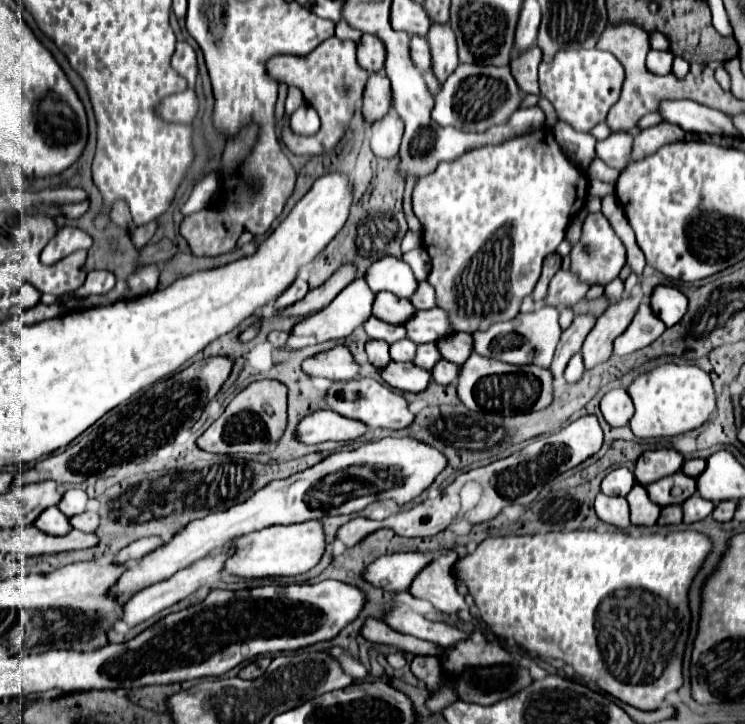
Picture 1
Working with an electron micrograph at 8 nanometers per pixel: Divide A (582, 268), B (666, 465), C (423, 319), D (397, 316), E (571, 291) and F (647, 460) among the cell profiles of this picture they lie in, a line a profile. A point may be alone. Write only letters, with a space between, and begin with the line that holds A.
A
B F
C
D
E

